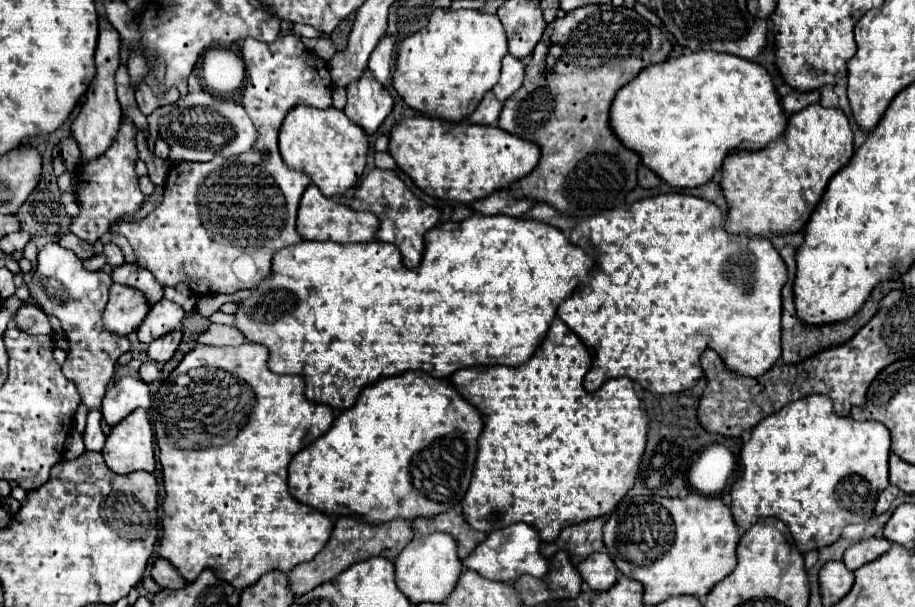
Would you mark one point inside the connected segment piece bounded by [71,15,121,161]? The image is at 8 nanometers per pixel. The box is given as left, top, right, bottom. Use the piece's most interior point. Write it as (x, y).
(98, 121)

